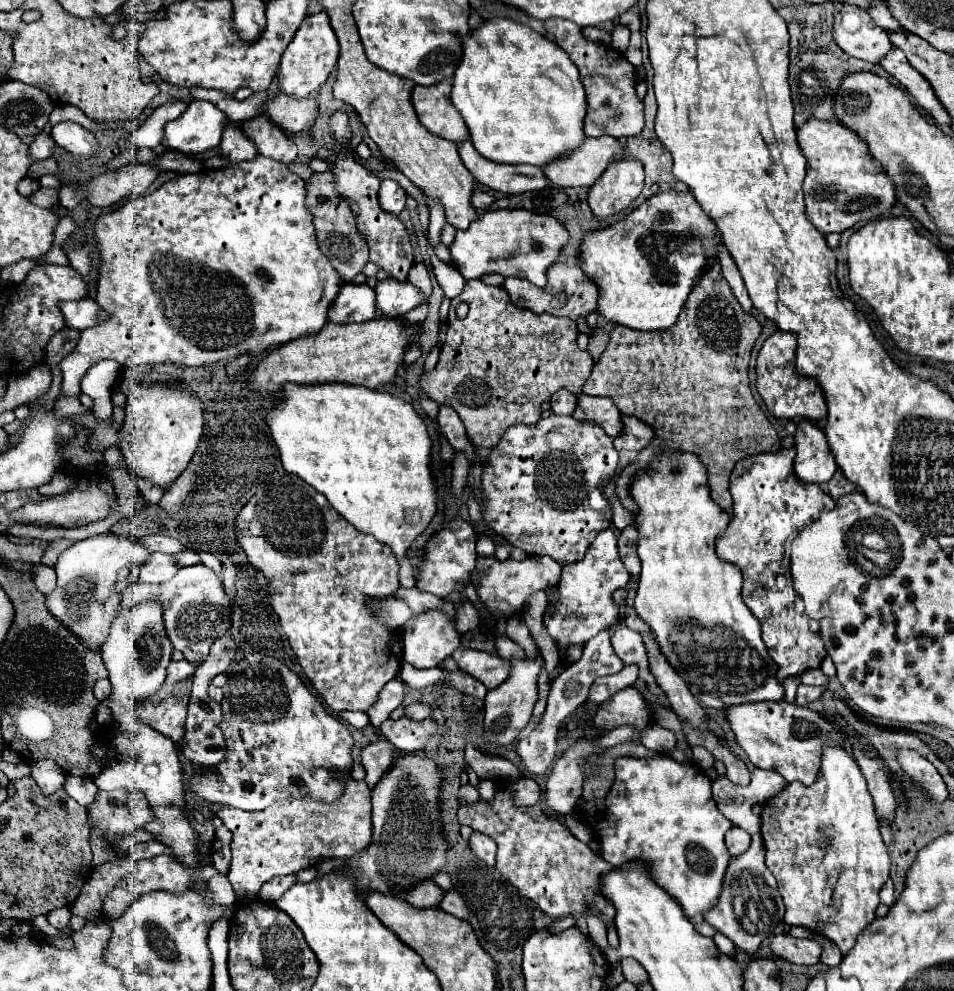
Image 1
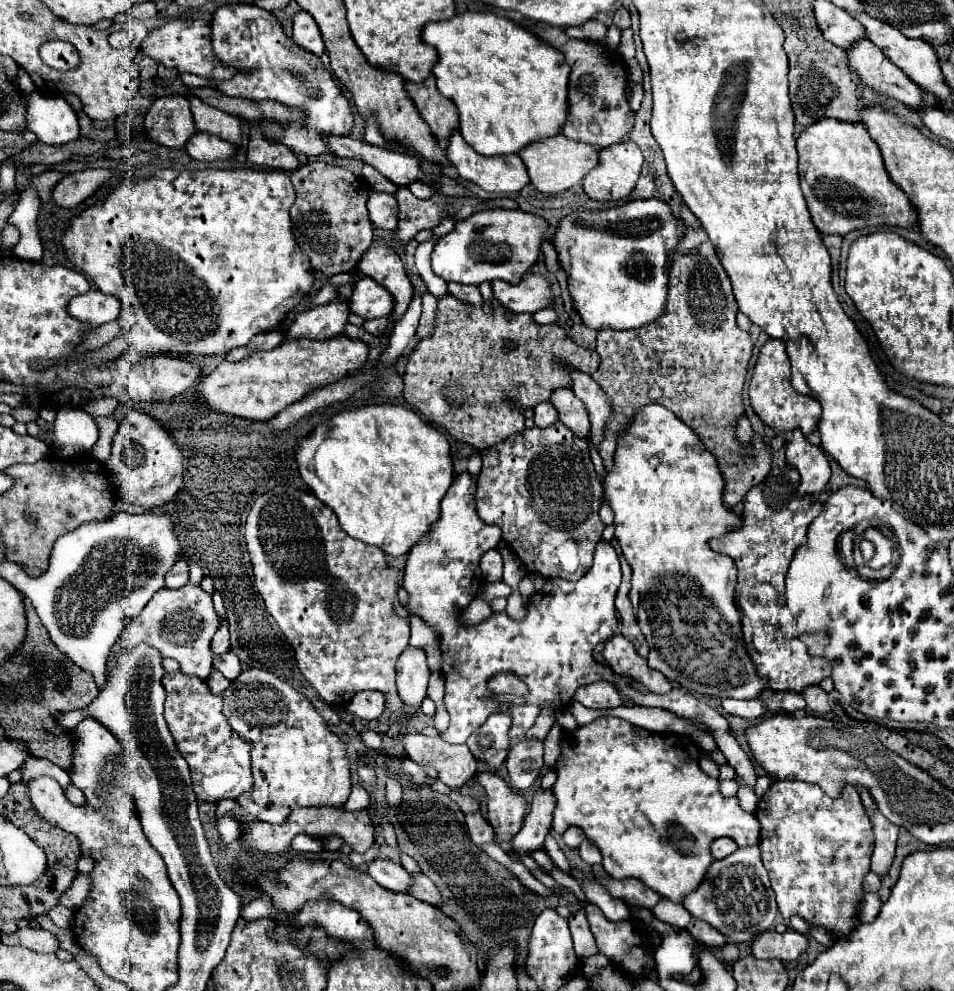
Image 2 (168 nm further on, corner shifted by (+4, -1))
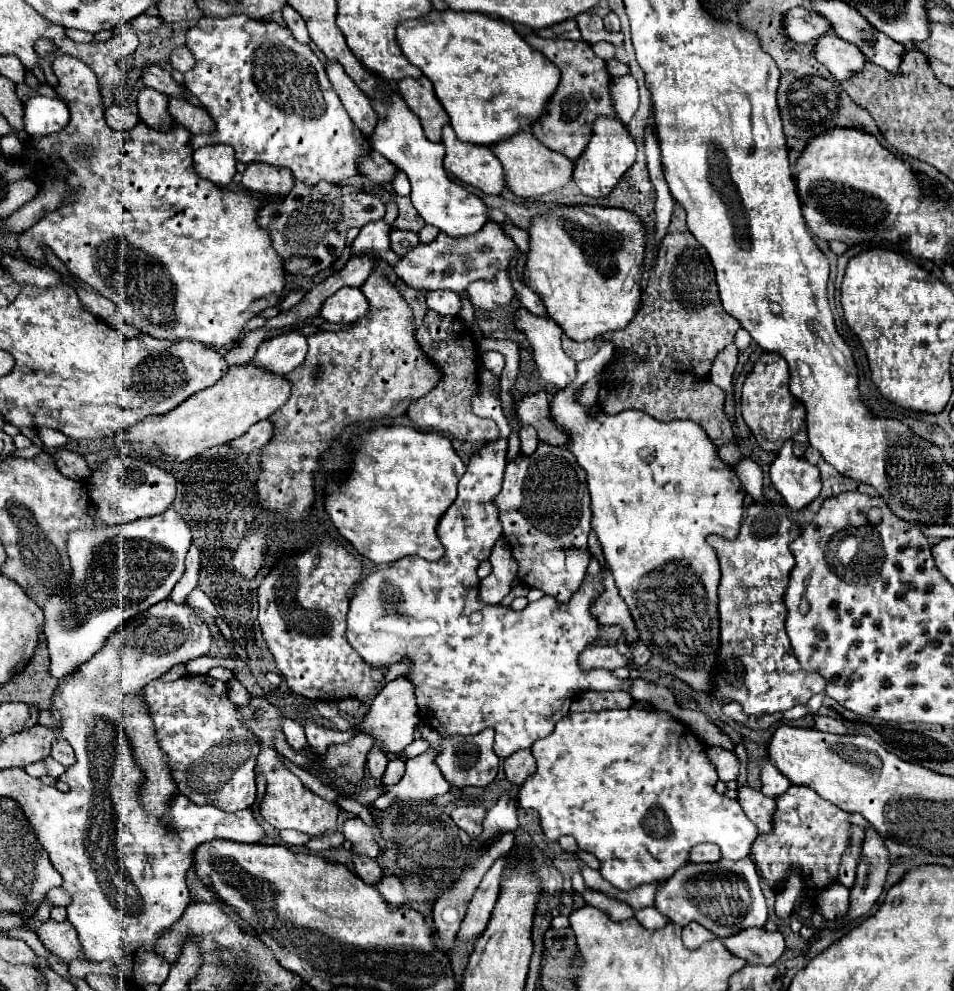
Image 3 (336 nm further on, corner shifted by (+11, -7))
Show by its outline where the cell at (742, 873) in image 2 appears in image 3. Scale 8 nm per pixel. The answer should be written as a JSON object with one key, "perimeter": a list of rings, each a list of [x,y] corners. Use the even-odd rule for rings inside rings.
{"perimeter":[[[751,857],[739,861],[719,859],[717,863],[701,865],[687,863],[657,887],[655,909],[671,923],[677,923],[681,927],[697,921],[721,939],[735,935],[747,927],[763,927],[767,921],[767,903]]]}

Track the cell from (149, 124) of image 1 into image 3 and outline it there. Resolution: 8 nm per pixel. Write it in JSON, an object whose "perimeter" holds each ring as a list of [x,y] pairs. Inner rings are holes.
{"perimeter":[[[141,89],[137,97],[139,117],[153,129],[169,131],[173,127],[173,117],[167,111],[167,95],[155,89]]]}

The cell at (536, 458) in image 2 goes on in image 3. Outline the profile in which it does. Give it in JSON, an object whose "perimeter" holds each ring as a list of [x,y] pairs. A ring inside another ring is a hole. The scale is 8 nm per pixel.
{"perimeter":[[[539,443],[533,455],[517,455],[515,461],[507,463],[503,489],[495,497],[495,503],[501,509],[499,521],[503,523],[503,535],[519,565],[519,579],[527,587],[541,589],[559,603],[567,603],[581,587],[591,561],[587,549],[591,501],[583,469],[577,465],[573,453],[567,447]]]}

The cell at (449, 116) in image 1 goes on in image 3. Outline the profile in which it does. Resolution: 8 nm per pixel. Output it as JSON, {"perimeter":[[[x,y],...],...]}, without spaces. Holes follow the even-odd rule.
{"perimeter":[[[405,77],[403,81],[397,83],[397,89],[403,101],[407,103],[407,107],[419,117],[425,135],[433,141],[439,141],[441,127],[449,121],[445,109],[439,105],[439,99],[433,93],[431,81],[427,77],[419,77],[419,79]]]}

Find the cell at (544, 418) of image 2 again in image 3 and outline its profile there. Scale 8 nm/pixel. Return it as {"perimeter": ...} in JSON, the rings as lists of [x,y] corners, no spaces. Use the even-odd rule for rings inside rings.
{"perimeter":[[[521,427],[519,439],[521,439],[521,449],[519,449],[521,455],[527,457],[527,455],[535,453],[535,449],[537,449],[537,445],[539,445],[539,439],[537,439],[535,429],[531,429],[531,427]]]}

